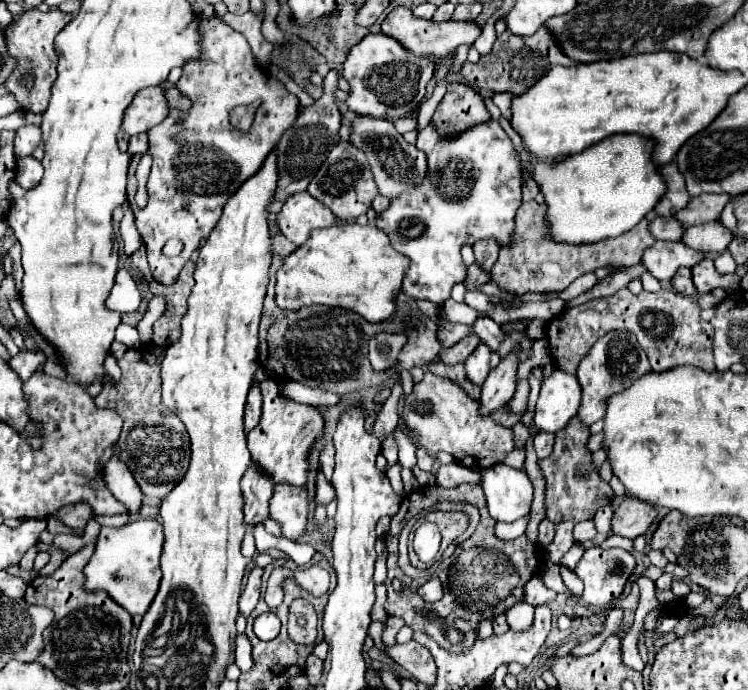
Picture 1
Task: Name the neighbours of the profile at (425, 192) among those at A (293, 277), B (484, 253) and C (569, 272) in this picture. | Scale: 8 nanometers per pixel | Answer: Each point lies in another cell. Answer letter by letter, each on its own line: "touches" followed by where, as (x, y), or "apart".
A: touches (396, 251)
B: touches (487, 238)
C: touches (513, 227)

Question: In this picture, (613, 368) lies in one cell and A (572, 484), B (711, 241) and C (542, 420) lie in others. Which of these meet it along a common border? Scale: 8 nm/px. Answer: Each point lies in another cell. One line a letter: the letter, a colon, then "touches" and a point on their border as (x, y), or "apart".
A: touches (580, 421)
B: apart
C: touches (581, 393)

